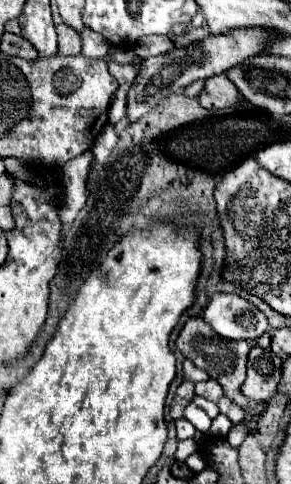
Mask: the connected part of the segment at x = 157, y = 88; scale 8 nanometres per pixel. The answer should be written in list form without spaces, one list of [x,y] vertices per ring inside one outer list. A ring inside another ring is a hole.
[[[243,28],[243,30],[231,30],[229,34],[219,34],[219,36],[209,36],[201,42],[193,42],[185,48],[171,50],[167,54],[155,56],[155,58],[145,58],[139,66],[137,78],[127,92],[127,122],[133,124],[137,122],[143,114],[151,112],[155,106],[159,106],[169,94],[175,94],[179,90],[185,90],[191,82],[195,80],[205,80],[217,74],[223,74],[223,70],[229,70],[237,62],[245,60],[247,56],[259,54],[263,46],[269,42],[269,36],[273,36],[267,30],[259,28]]]

